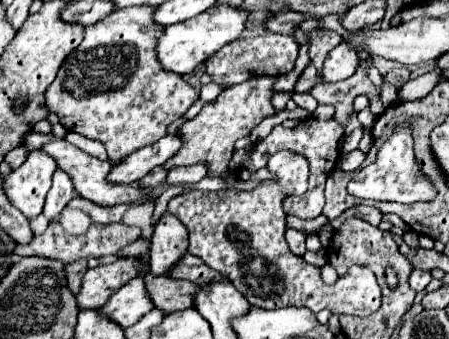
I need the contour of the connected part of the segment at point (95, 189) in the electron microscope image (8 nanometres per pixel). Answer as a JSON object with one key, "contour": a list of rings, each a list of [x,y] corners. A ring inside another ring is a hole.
{"contour":[[[54,138],[54,140],[50,140],[48,144],[42,146],[42,152],[46,152],[48,156],[52,156],[56,160],[58,168],[64,170],[70,176],[70,180],[74,184],[74,190],[76,190],[76,194],[80,198],[86,198],[86,200],[90,200],[90,202],[94,202],[98,206],[132,204],[132,202],[140,200],[140,196],[142,196],[142,188],[138,188],[136,184],[132,184],[132,186],[108,186],[108,182],[104,182],[104,174],[108,174],[108,166],[110,166],[108,160],[98,160],[98,158],[82,152],[80,148],[72,146],[66,140]]]}

